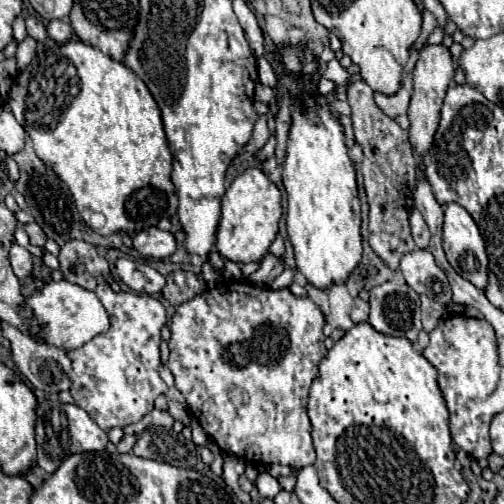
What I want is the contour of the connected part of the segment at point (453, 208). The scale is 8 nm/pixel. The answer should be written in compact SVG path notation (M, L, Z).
M446 205L442 235L444 235L442 247L444 247L446 257L448 257L450 265L454 267L454 271L460 277L464 277L466 281L470 281L476 289L484 291L488 285L488 255L486 255L486 245L480 235L480 229L474 223L474 219L470 217L470 213L466 209L462 209L460 205Z

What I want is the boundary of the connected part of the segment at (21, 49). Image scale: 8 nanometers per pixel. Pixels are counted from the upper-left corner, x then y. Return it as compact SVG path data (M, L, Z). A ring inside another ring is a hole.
M26 37L20 45L18 45L18 51L16 51L16 63L18 63L18 73L22 73L30 61L34 59L36 55L36 41L32 41L32 37Z

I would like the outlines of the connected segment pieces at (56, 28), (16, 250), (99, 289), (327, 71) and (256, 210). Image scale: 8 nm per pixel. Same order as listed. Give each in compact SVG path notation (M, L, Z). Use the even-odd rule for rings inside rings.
M54 19L54 21L48 23L46 31L48 31L48 37L52 37L58 43L64 43L64 41L70 41L72 39L72 27L70 27L68 21Z
M16 241L12 243L12 249L10 249L10 263L12 263L14 275L16 275L20 281L32 277L32 271L34 271L32 255L30 255L24 247L20 247Z
M108 283L96 285L94 293L110 317L110 329L92 341L68 353L72 361L70 393L74 403L82 407L106 433L112 427L126 427L140 421L154 407L154 399L168 393L160 379L160 329L166 323L162 303L152 295L114 293Z
M332 59L332 61L322 69L322 77L334 81L336 85L346 85L348 79L350 79L350 75L348 75L346 69L338 63L338 59Z
M248 167L226 189L222 197L222 219L216 233L216 249L222 257L246 265L260 261L278 235L278 221L282 215L282 195L278 187L256 167Z

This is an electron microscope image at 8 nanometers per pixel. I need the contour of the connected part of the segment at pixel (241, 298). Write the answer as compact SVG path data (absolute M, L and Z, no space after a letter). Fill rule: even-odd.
M238 281L238 283L230 283L230 285L224 285L224 287L216 287L216 289L210 289L202 295L196 295L194 299L182 303L176 307L176 313L172 317L172 325L170 325L170 331L172 331L172 339L168 343L170 347L170 359L168 359L168 369L172 371L174 375L174 385L178 387L178 391L184 395L192 415L198 419L198 423L202 425L204 433L216 441L216 445L228 453L228 455L236 455L240 459L244 459L246 463L250 465L262 465L262 463L280 463L280 465L290 465L294 469L300 469L300 467L306 467L306 465L312 465L316 461L316 453L314 453L314 447L312 447L312 437L310 437L310 431L312 431L312 425L310 425L310 419L308 419L308 411L306 411L306 405L308 405L308 391L310 391L310 383L312 379L316 377L318 373L318 365L320 365L320 359L322 359L322 351L324 349L324 333L322 333L322 327L324 327L324 315L320 311L318 305L314 305L308 297L296 297L292 295L288 289L268 289L268 287L254 287L250 285L248 281Z

